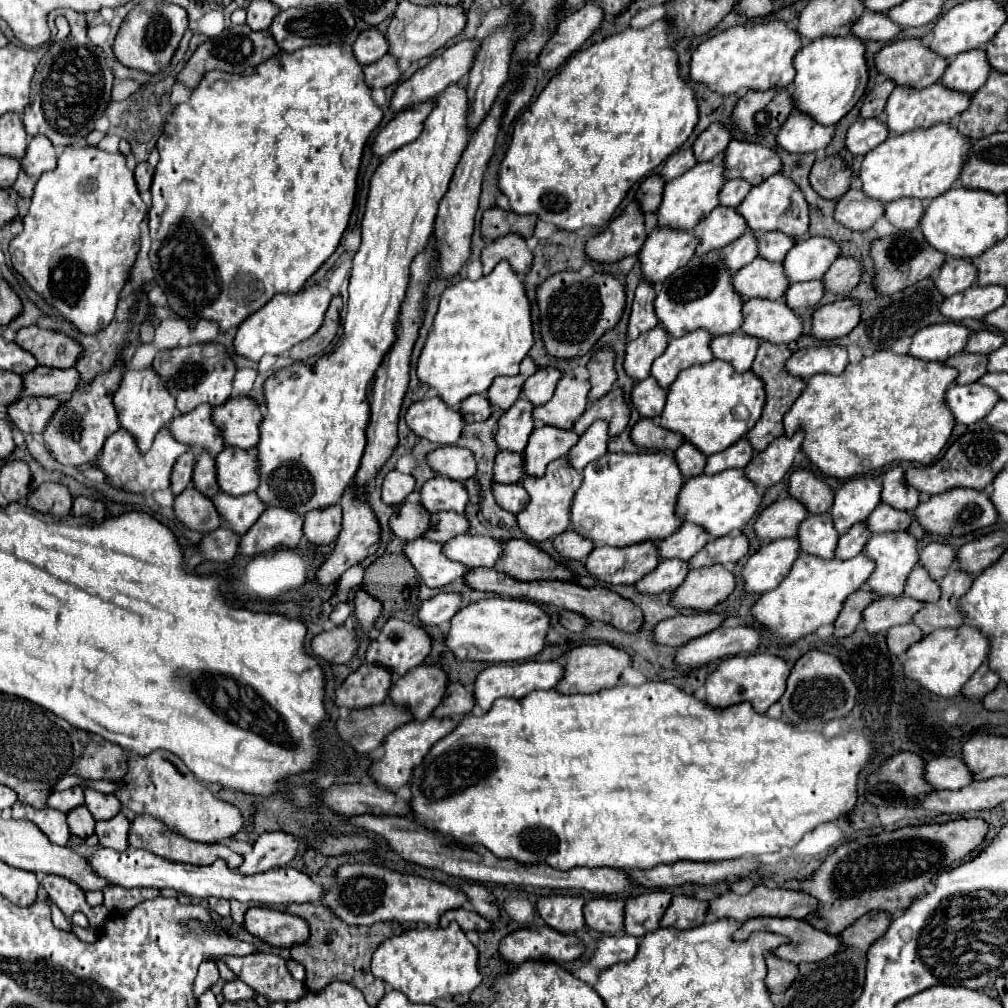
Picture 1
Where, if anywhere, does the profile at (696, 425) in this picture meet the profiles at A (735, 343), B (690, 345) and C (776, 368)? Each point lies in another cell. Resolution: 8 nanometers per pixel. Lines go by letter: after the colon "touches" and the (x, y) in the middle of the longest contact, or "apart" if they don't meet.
A: touches (731, 365)
B: touches (687, 368)
C: touches (763, 402)

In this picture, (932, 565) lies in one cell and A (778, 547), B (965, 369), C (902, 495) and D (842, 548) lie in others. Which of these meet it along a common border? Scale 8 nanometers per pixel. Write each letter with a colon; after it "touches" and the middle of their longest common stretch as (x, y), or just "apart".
A: apart
B: apart
C: apart
D: apart

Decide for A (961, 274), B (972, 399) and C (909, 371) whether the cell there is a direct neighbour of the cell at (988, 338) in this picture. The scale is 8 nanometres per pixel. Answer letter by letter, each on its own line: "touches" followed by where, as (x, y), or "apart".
A: apart
B: apart
C: apart

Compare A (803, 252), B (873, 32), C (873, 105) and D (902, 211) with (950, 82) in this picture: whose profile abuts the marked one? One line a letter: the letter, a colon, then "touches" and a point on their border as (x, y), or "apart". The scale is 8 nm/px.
A: apart
B: apart
C: apart
D: apart

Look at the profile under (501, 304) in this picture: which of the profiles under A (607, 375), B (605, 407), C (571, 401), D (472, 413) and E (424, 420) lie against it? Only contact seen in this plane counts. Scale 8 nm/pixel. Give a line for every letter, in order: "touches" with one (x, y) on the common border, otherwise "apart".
A: apart
B: apart
C: apart
D: touches (469, 396)
E: touches (443, 402)

